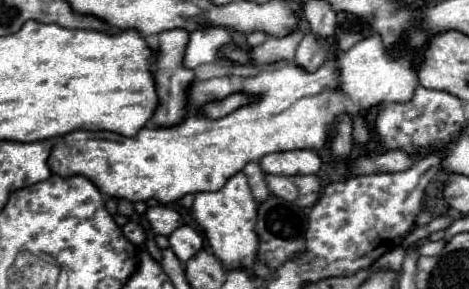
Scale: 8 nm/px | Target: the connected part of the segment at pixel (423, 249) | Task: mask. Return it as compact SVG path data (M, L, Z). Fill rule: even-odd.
M441 238L441 240L437 240L437 242L425 242L425 244L421 244L421 246L417 248L417 252L423 254L423 256L435 256L435 254L439 254L439 252L443 250L445 244L447 244L447 238Z

